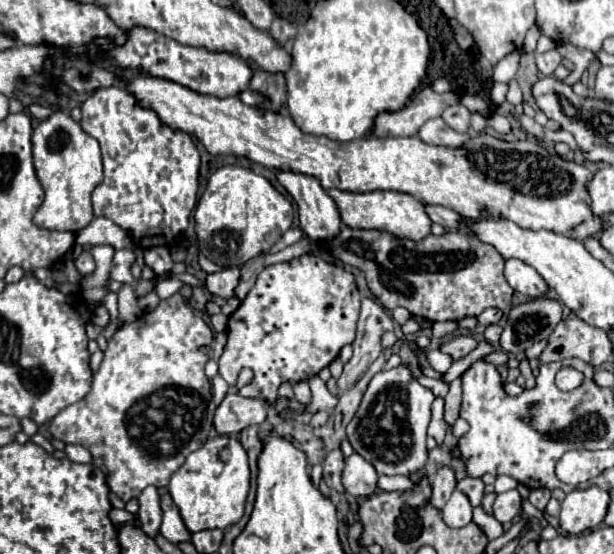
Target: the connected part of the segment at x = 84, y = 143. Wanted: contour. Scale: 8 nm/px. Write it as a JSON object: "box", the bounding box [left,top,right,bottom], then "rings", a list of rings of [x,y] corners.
{"box":[31,111,103,231],"rings":[[[55,111],[33,129],[31,142],[35,173],[45,191],[45,201],[33,221],[45,229],[81,231],[93,219],[91,191],[103,181],[103,159],[97,141],[85,135],[69,113]]]}

